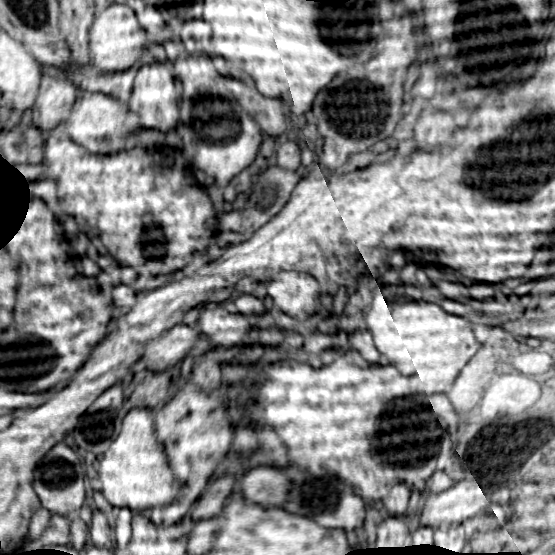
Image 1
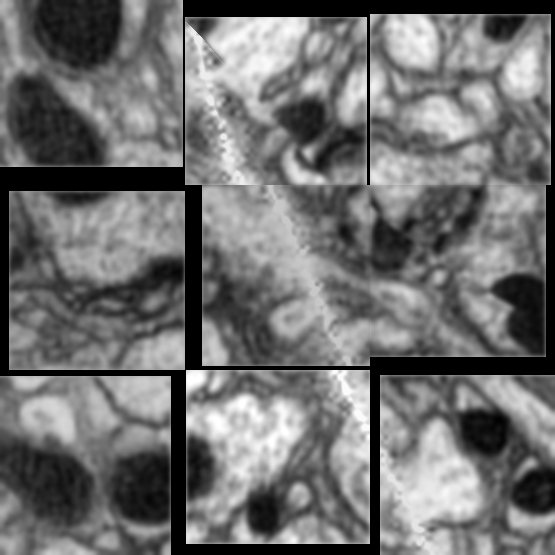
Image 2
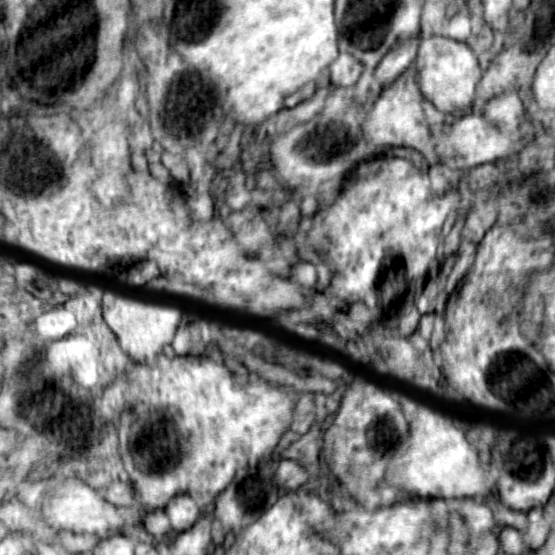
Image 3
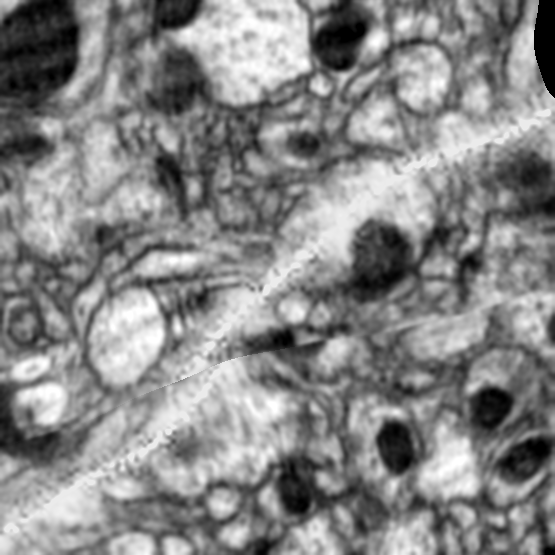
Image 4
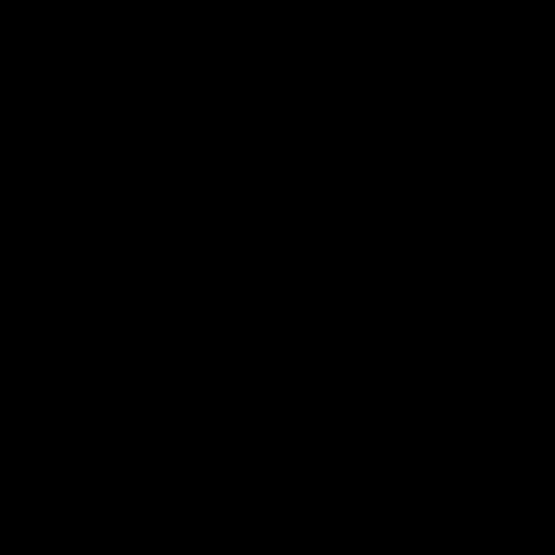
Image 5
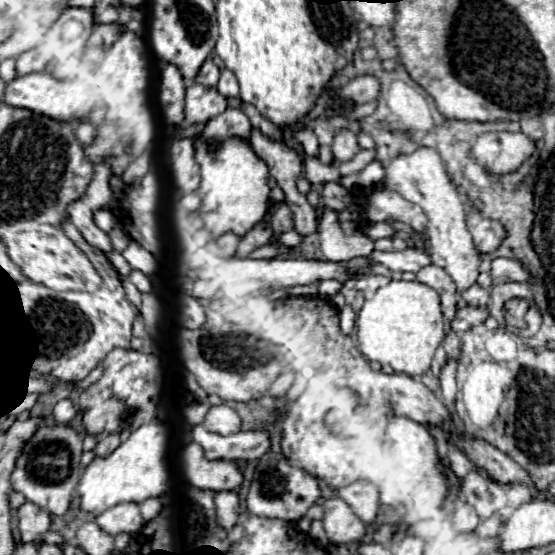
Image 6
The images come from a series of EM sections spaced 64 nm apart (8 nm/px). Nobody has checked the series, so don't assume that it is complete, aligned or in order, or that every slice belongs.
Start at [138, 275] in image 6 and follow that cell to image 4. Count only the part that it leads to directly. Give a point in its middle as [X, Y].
[434, 288]

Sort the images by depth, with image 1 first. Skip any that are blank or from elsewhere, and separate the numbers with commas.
1, 2, 3, 4, 6

